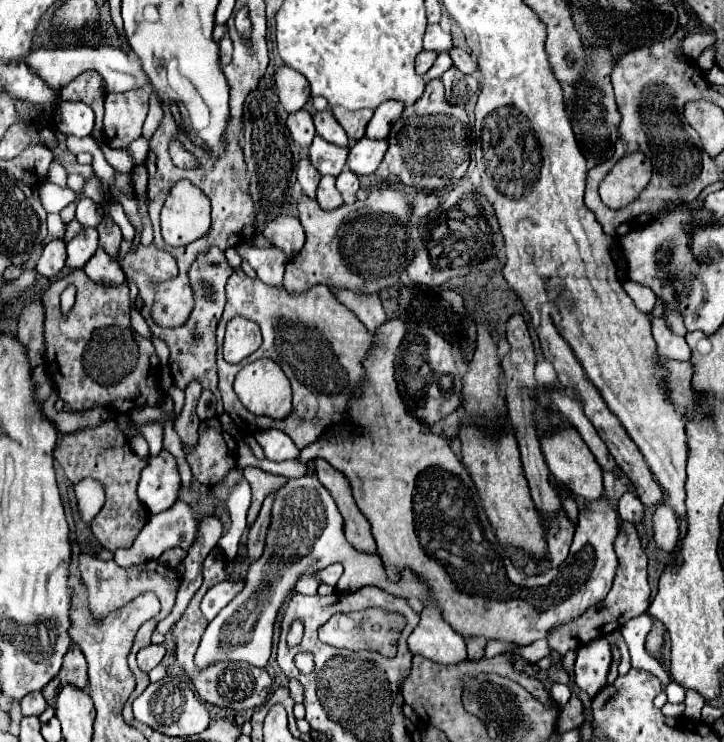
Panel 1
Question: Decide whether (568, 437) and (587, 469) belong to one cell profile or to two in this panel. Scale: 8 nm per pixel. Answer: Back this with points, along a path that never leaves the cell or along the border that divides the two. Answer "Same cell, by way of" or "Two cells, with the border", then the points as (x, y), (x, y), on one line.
Same cell, by way of (575, 456)

